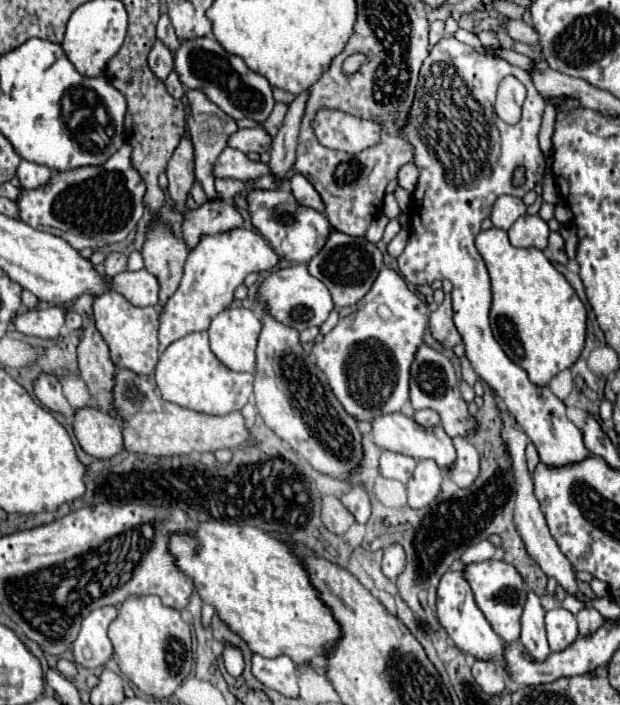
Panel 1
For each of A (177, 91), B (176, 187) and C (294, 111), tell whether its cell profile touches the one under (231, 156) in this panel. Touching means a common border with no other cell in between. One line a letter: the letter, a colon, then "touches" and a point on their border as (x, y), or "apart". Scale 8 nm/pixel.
A: apart
B: apart
C: touches (269, 168)

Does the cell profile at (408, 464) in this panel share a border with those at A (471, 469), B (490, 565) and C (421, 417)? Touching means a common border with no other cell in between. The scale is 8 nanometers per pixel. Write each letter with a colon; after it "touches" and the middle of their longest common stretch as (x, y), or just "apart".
A: apart
B: apart
C: apart

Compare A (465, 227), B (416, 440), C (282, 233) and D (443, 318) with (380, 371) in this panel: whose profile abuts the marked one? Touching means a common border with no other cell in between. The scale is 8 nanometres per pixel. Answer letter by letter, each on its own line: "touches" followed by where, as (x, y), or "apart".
A: touches (403, 278)
B: touches (387, 414)
C: apart
D: touches (428, 319)

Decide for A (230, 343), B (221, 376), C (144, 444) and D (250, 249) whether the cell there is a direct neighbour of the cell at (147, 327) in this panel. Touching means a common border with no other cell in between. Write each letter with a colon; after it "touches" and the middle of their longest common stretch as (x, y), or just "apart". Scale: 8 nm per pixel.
A: apart
B: touches (156, 365)
C: touches (134, 372)
D: touches (157, 331)

